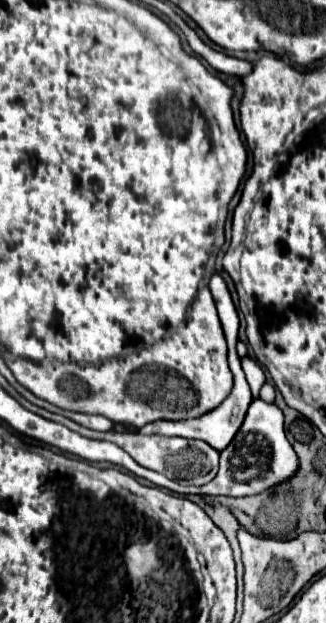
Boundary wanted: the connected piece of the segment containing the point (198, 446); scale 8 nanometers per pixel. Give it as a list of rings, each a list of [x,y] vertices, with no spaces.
[[[69,418],[61,420],[63,426],[67,426],[69,430],[83,434],[87,438],[97,438],[97,440],[107,440],[113,442],[117,446],[121,446],[135,462],[143,464],[145,468],[151,468],[155,472],[163,472],[165,476],[171,476],[171,480],[177,480],[179,484],[189,484],[189,486],[203,486],[209,480],[215,478],[217,468],[219,468],[219,452],[215,448],[211,448],[207,442],[203,440],[187,440],[187,438],[165,438],[165,436],[143,436],[139,432],[135,434],[117,434],[115,430],[109,432],[95,432],[89,428],[83,428],[79,424],[75,424]]]

